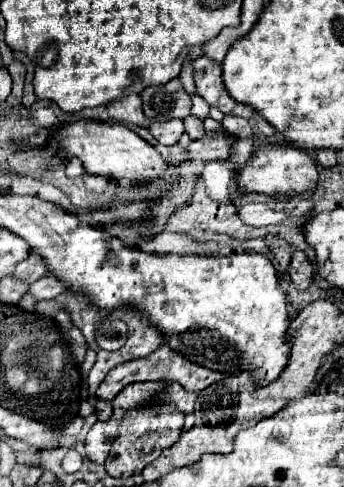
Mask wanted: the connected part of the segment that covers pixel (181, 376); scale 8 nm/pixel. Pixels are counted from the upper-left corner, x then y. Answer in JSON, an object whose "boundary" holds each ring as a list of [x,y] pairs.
{"boundary":[[[164,342],[158,350],[154,350],[152,354],[148,354],[148,356],[144,356],[144,358],[134,358],[134,360],[128,360],[128,362],[122,362],[122,364],[114,366],[114,368],[106,374],[106,378],[102,380],[102,384],[98,386],[96,396],[98,396],[98,398],[104,398],[104,400],[112,400],[126,384],[146,382],[146,380],[178,382],[178,384],[182,384],[182,388],[184,388],[186,392],[198,394],[198,392],[202,392],[204,388],[208,388],[212,382],[218,382],[218,380],[222,380],[222,378],[224,378],[222,372],[212,372],[212,370],[208,370],[208,368],[204,368],[204,366],[192,364],[192,362],[186,360],[184,356],[172,352],[172,350],[168,348],[168,344]]]}

